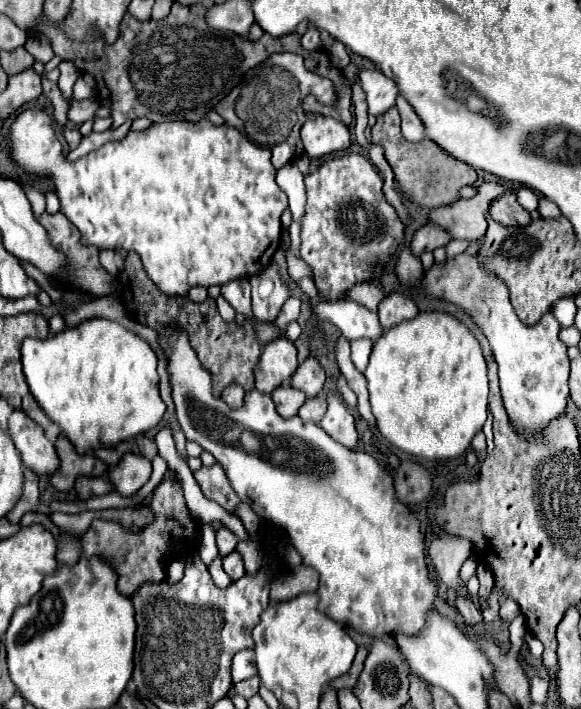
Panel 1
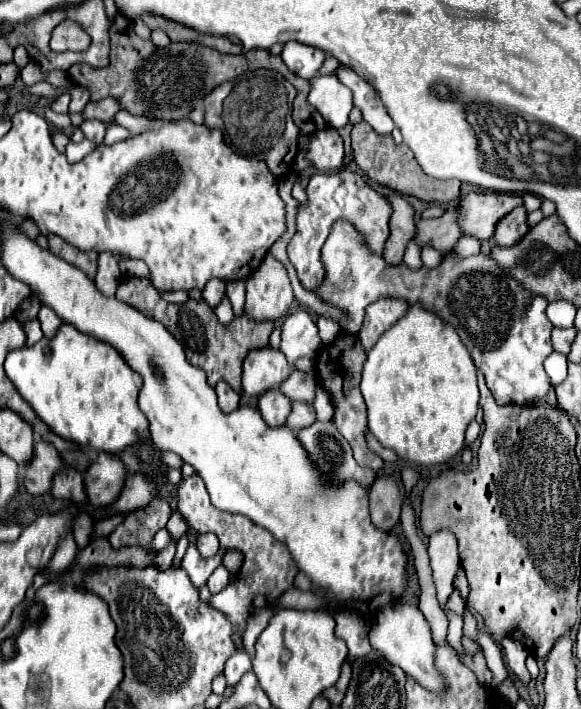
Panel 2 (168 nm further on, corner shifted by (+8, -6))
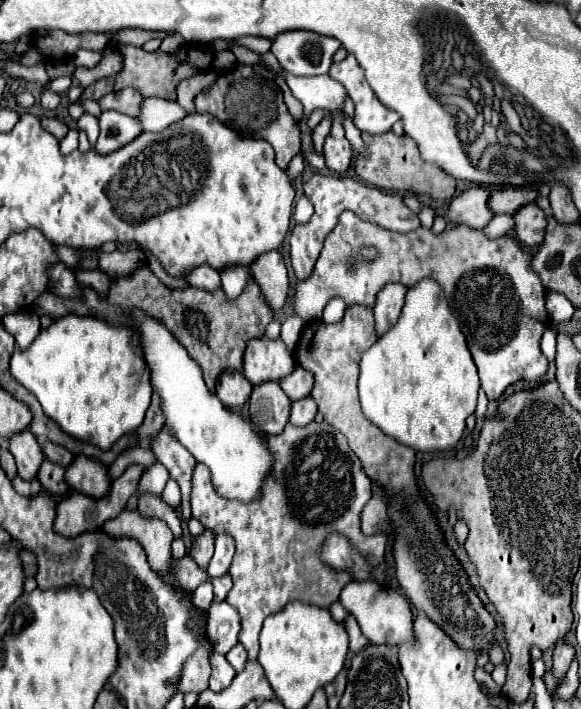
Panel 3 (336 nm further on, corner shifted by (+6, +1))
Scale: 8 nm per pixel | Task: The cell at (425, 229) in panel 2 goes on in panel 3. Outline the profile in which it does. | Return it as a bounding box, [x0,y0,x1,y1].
[442,187,492,229]

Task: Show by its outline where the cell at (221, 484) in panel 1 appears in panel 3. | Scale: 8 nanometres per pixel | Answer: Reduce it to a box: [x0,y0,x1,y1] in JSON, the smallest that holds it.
[190,421,388,659]

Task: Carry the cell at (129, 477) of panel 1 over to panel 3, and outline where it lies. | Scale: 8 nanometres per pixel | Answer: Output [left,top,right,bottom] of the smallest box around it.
[66,455,112,499]

